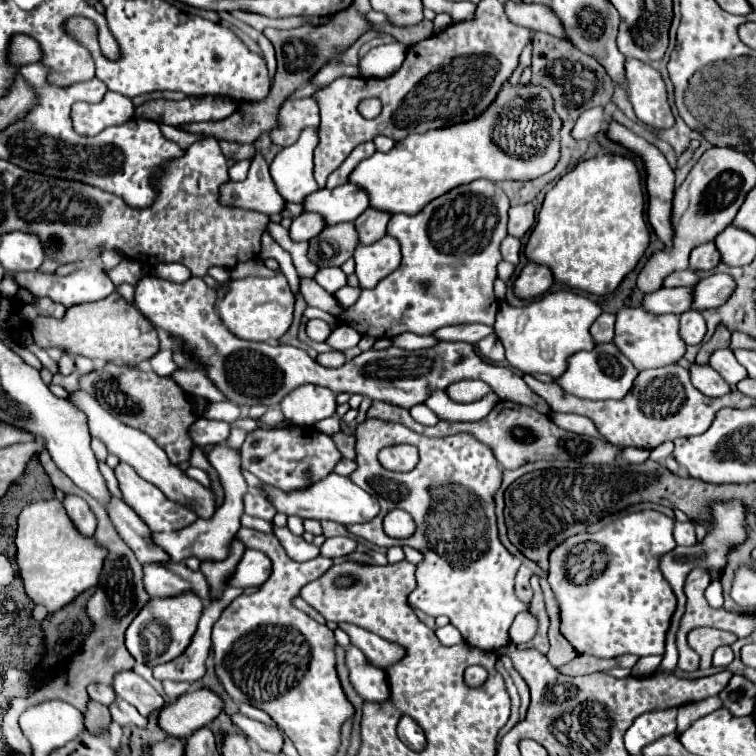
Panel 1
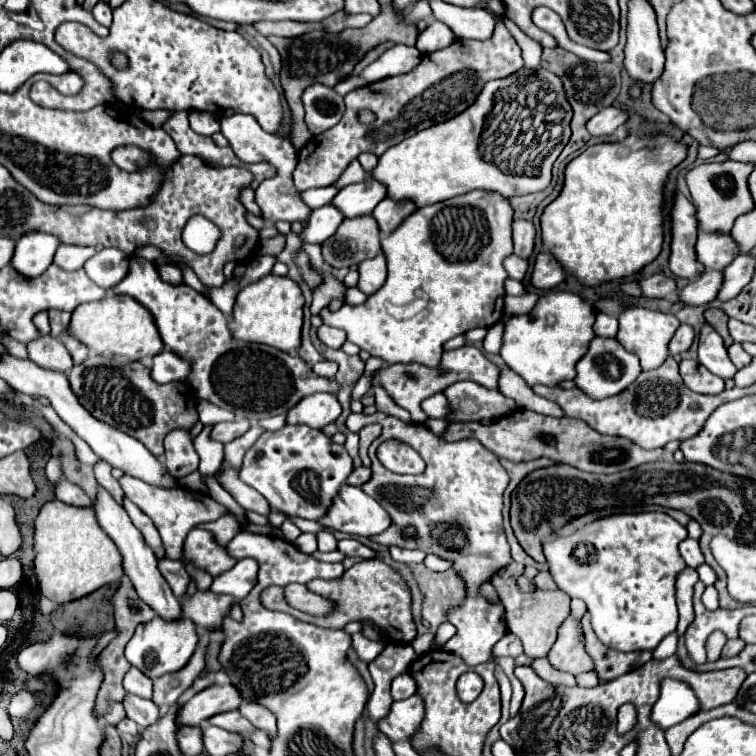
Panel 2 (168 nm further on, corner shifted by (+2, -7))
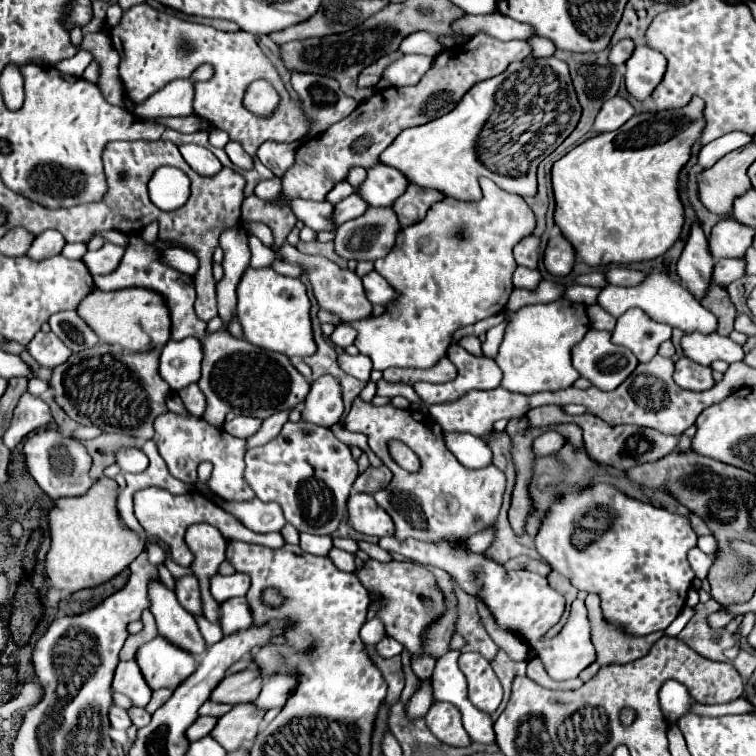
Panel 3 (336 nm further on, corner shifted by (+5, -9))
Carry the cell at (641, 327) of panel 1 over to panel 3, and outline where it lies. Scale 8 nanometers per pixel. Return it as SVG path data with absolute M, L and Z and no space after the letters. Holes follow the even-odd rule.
M629 309L617 319L613 331L615 345L625 345L643 363L655 357L659 345L671 339L671 327L651 321L641 309Z

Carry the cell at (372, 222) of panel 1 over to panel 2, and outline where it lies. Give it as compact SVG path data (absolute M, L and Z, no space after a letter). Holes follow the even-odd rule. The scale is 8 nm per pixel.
M382 199L382 203L378 203L378 207L372 211L372 217L378 223L378 229L382 231L382 235L392 233L412 211L414 211L414 203L412 201L392 201L392 199Z

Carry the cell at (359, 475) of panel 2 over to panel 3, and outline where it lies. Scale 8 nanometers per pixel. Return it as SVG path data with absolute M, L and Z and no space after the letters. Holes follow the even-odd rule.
M369 467L365 473L361 473L357 477L357 481L353 483L353 491L361 491L361 493L377 493L379 489L385 489L387 483L391 481L393 473L387 467Z

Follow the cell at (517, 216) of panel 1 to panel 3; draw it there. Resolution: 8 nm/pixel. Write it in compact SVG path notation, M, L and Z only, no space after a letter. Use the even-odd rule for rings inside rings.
M535 235L525 237L515 247L515 261L517 261L517 265L537 269L537 265L539 265L539 239Z

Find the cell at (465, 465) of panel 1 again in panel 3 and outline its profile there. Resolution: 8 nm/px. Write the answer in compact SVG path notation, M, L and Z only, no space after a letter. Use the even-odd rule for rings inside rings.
M357 397L345 417L345 429L367 433L371 451L393 471L393 481L383 491L373 493L373 497L393 517L397 539L415 537L421 541L439 541L445 537L469 537L497 521L505 475L495 465L485 469L463 467L445 447L443 431L429 415L417 409L395 409L393 405L373 407L373 403L365 403ZM393 439L405 443L419 457L421 467L417 473L409 473L393 461L387 447Z

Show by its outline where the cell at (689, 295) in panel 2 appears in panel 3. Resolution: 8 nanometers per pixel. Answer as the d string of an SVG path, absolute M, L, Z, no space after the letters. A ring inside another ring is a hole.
M743 257L735 259L719 259L715 263L715 271L713 271L713 283L719 283L719 285L729 285L731 281L739 279L745 275L745 261Z

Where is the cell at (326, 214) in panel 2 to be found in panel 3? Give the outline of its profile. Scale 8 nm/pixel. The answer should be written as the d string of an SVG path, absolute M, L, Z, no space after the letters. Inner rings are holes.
M351 193L349 197L345 197L341 203L335 205L335 213L333 213L333 219L337 225L345 223L345 221L351 221L359 215L363 215L367 211L367 203L363 201L363 197L359 197L359 193Z

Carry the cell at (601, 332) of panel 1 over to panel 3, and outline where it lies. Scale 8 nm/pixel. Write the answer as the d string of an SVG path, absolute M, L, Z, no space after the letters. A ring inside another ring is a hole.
M597 303L589 305L589 307L587 307L587 315L591 317L591 327L595 327L595 329L605 329L605 331L613 331L613 329L615 329L617 319L611 317L601 305L597 305Z

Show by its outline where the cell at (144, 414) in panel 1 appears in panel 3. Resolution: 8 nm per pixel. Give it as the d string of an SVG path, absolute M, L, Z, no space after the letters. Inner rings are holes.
M99 343L83 353L73 353L63 365L53 369L49 379L49 387L55 393L55 403L77 423L81 425L95 425L107 433L123 433L131 435L139 441L147 441L155 435L153 419L167 411L165 395L169 393L169 385L159 377L159 351L145 351L145 353L127 353L119 345Z

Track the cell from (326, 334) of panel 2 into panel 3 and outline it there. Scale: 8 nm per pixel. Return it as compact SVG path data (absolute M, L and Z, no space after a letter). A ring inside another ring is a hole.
M339 325L331 335L331 341L341 347L349 347L355 343L355 337L357 337L357 331L351 325Z

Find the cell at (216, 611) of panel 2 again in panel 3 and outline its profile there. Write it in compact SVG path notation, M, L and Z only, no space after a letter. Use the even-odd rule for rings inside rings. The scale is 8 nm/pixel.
M235 597L221 603L221 629L225 635L231 635L239 629L247 629L251 625L253 617L247 605L247 597Z

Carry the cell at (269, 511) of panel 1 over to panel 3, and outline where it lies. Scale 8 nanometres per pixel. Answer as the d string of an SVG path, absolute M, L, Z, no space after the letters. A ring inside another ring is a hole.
M163 413L163 417L155 419L155 441L159 447L159 455L165 459L169 473L183 483L195 485L197 481L197 467L201 461L213 463L213 473L207 481L207 487L219 495L221 499L229 501L249 501L255 497L253 489L247 485L243 471L245 471L245 453L247 453L247 439L231 437L225 429L215 429L201 417L193 415L177 415L177 413Z

